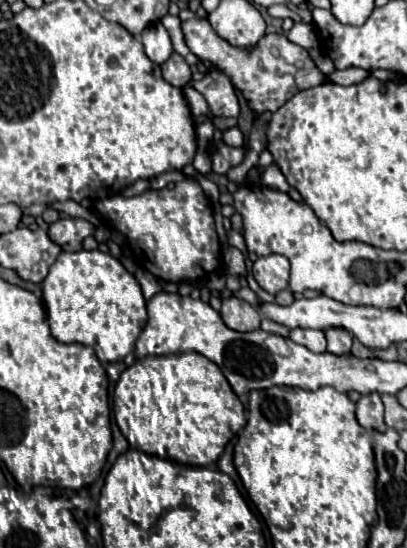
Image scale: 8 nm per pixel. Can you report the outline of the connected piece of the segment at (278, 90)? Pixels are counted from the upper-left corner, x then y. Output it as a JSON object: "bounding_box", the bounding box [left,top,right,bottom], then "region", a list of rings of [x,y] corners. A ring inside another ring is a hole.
{"bounding_box":[181,18,325,114],"region":[[[193,18],[181,24],[185,44],[187,48],[201,60],[213,62],[219,70],[223,70],[235,88],[243,92],[243,96],[249,100],[249,106],[261,114],[265,110],[275,112],[285,100],[289,100],[293,94],[305,88],[313,88],[317,84],[325,82],[325,74],[317,70],[313,60],[309,58],[307,50],[291,44],[285,34],[265,34],[257,48],[253,52],[241,52],[241,48],[233,48],[221,40],[211,24],[205,18]]]}

